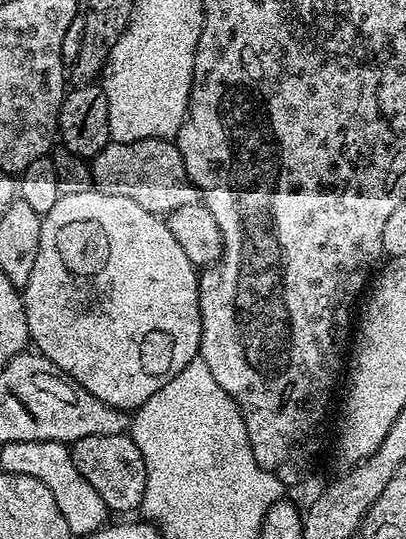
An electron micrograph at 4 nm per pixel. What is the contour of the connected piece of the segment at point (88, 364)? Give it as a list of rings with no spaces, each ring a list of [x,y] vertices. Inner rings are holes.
[[[95,187],[82,195],[60,196],[58,203],[54,203],[54,207],[50,207],[50,211],[43,214],[38,259],[34,259],[34,271],[30,271],[30,283],[23,286],[22,296],[31,344],[77,385],[81,385],[86,391],[90,391],[90,395],[102,399],[102,403],[115,409],[125,411],[139,409],[146,403],[146,399],[150,399],[150,395],[154,395],[154,391],[158,391],[158,387],[166,387],[166,383],[170,383],[170,379],[174,379],[174,375],[178,375],[178,371],[182,371],[186,363],[197,360],[202,339],[200,277],[197,266],[192,265],[190,259],[186,259],[178,239],[170,235],[167,220],[146,211],[146,207],[138,207],[134,199],[101,193]]]

